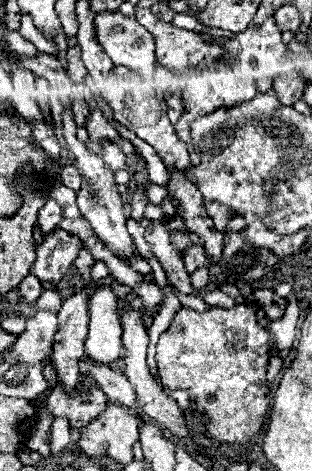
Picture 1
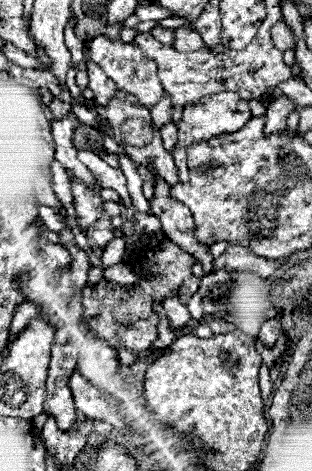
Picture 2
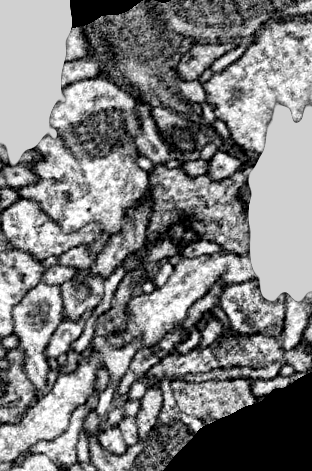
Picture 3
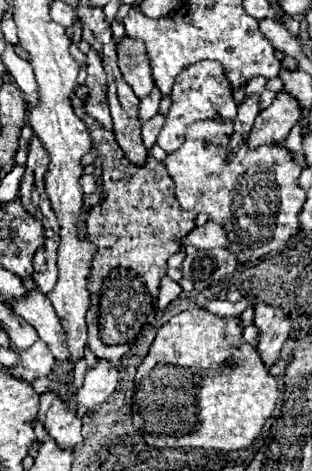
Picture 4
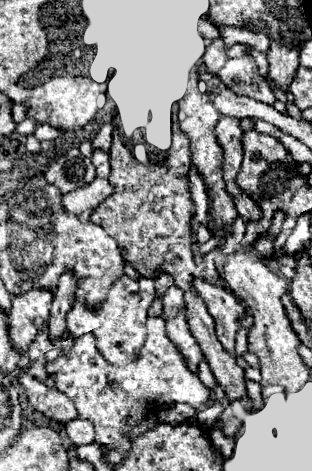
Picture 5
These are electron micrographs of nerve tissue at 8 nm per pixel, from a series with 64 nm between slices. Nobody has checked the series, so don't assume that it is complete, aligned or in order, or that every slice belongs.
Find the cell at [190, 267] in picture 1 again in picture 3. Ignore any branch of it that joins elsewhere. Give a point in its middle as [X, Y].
[196, 167]

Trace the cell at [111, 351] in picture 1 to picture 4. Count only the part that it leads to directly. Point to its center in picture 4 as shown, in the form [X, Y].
[101, 382]

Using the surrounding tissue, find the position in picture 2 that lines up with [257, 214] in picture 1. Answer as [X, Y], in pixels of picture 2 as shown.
[250, 234]

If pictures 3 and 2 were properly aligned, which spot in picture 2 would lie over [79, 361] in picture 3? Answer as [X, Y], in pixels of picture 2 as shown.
[77, 91]

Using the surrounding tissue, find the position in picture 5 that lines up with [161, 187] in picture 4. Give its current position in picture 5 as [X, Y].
[125, 244]

